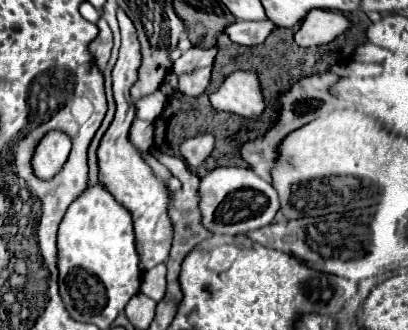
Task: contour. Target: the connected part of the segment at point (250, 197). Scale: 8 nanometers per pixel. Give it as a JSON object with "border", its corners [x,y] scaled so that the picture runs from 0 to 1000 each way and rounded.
{"border":[[[610,509],[517,515],[507,533],[493,539],[483,588],[488,588],[493,679],[517,709],[561,709],[561,715],[605,709],[615,697],[654,685],[684,630],[679,582],[669,582],[669,564],[625,533]]]}

